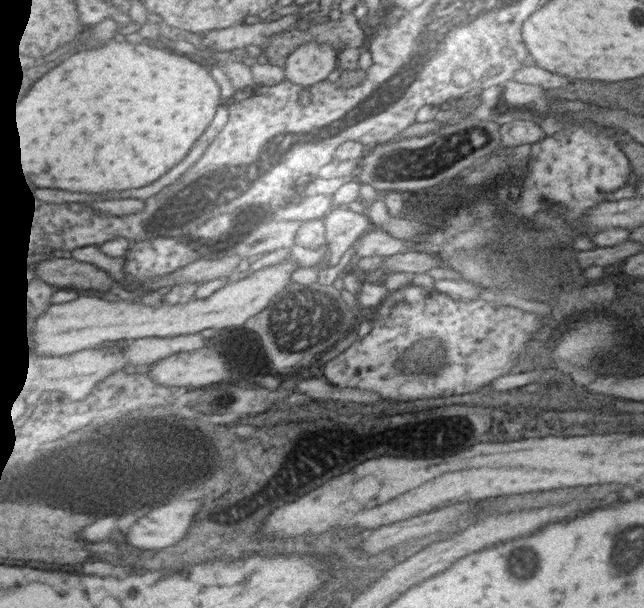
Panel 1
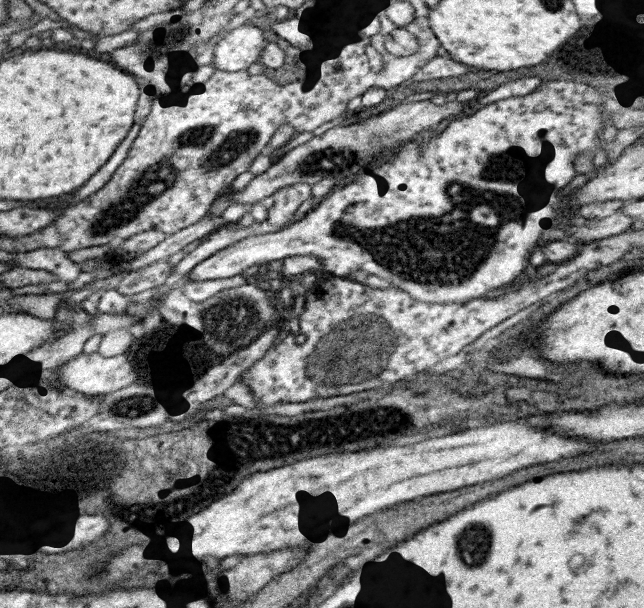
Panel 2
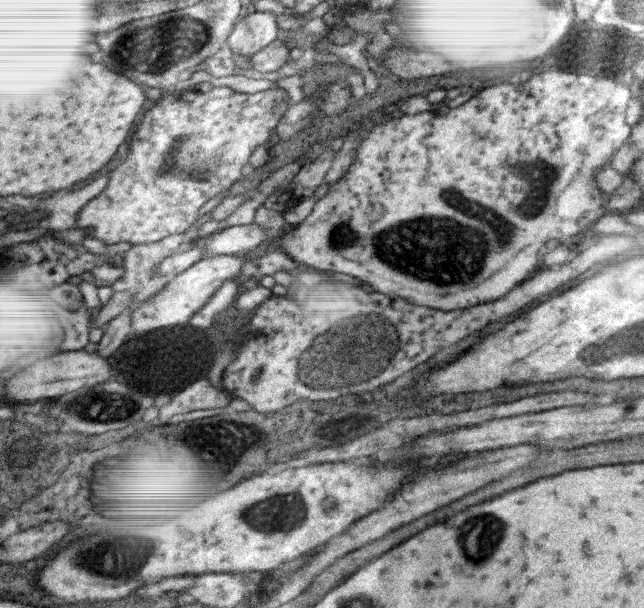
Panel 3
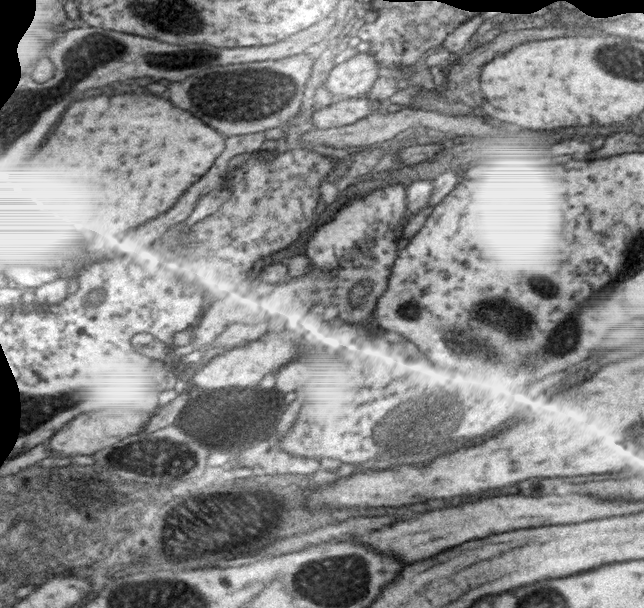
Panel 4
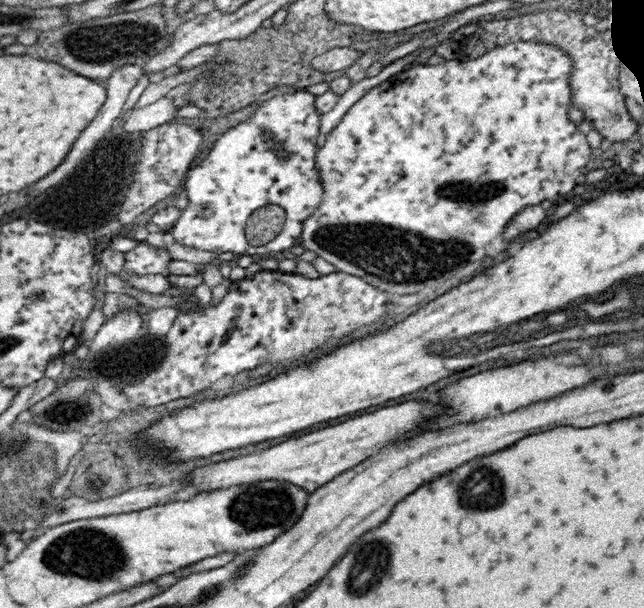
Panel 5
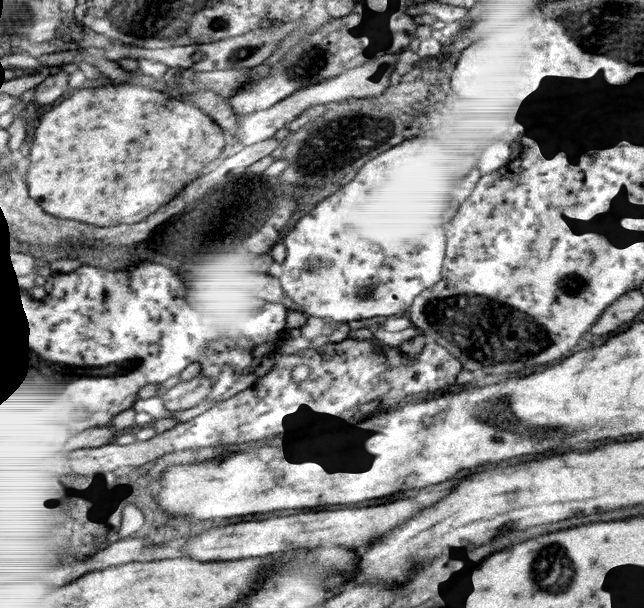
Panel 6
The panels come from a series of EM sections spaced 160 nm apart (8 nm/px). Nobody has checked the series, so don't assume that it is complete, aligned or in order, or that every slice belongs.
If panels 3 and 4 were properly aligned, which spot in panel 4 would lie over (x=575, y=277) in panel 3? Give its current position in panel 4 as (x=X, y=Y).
(x=639, y=358)

